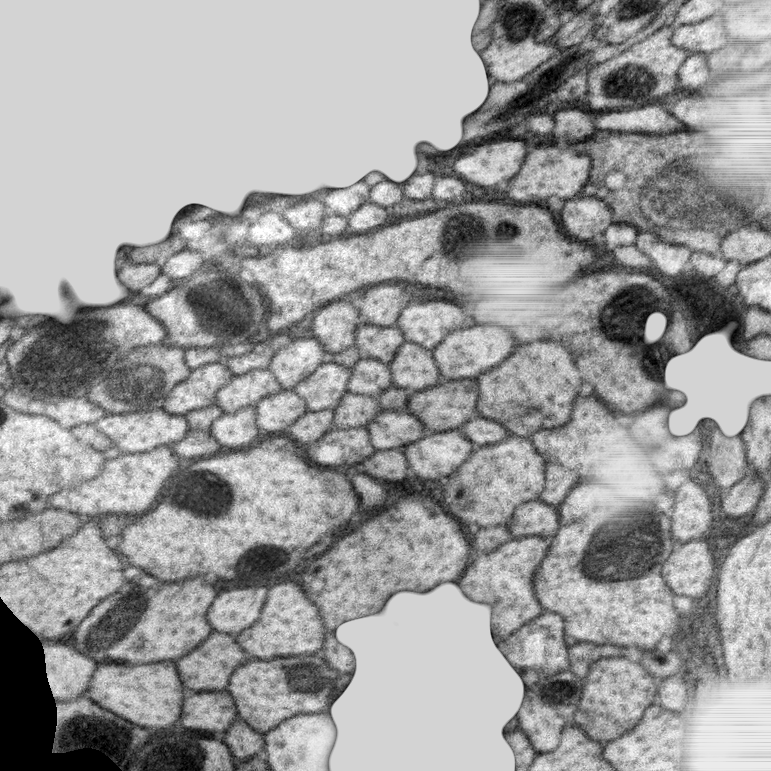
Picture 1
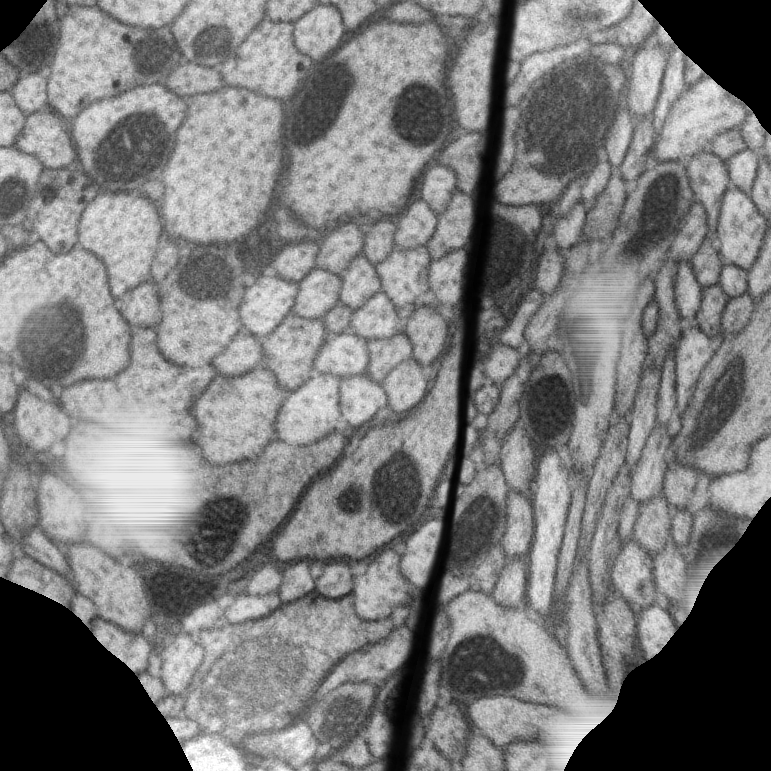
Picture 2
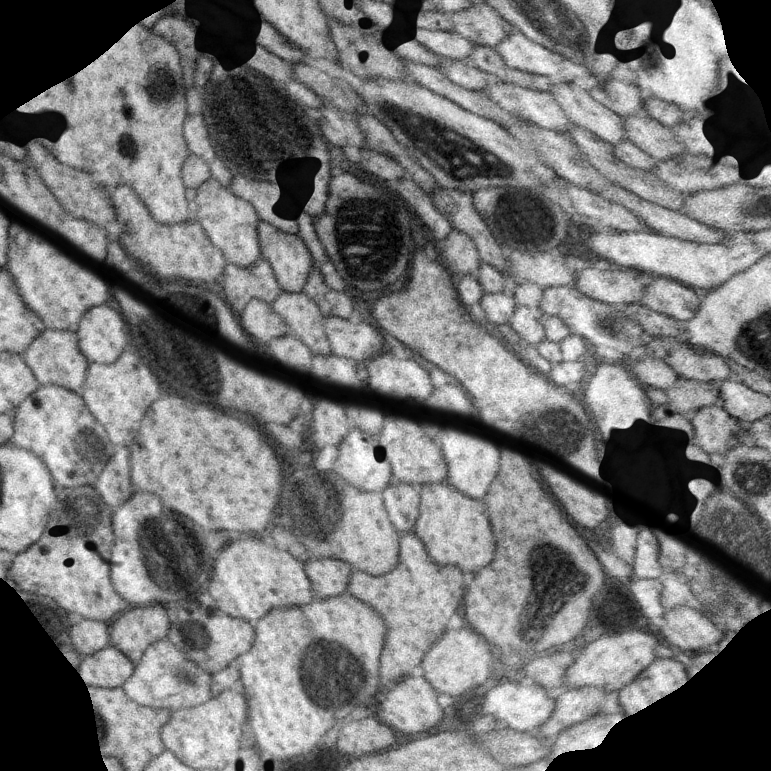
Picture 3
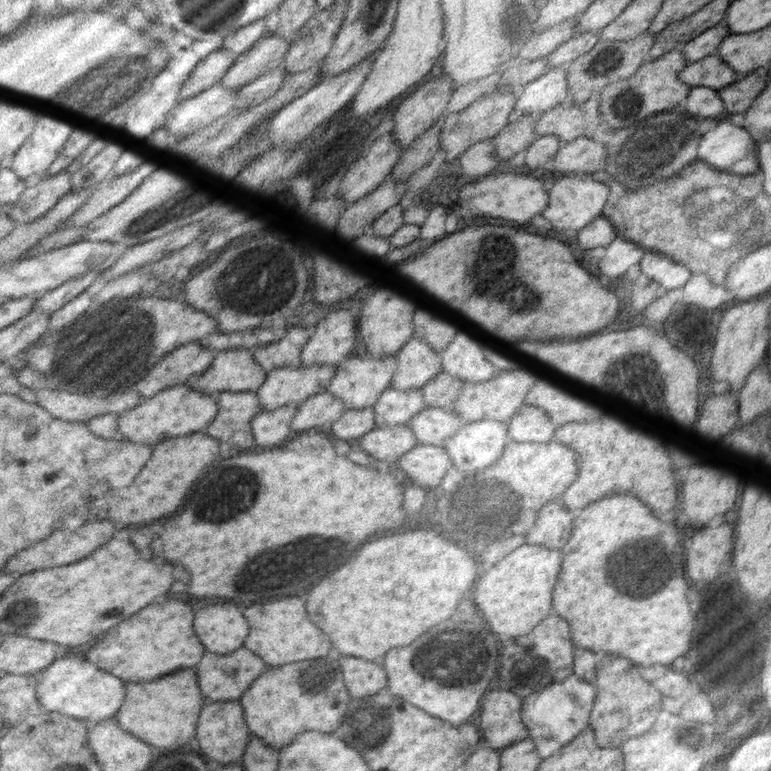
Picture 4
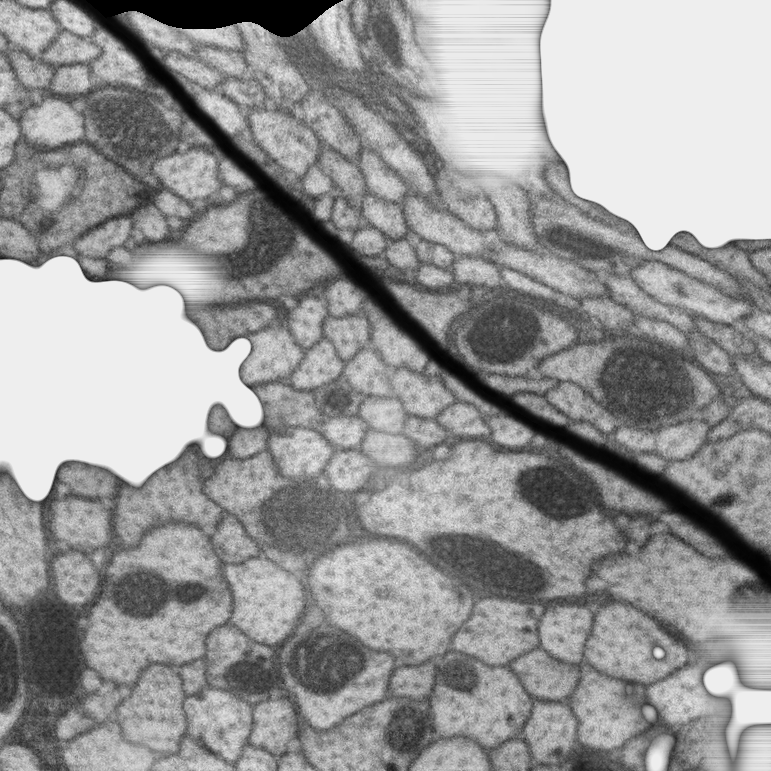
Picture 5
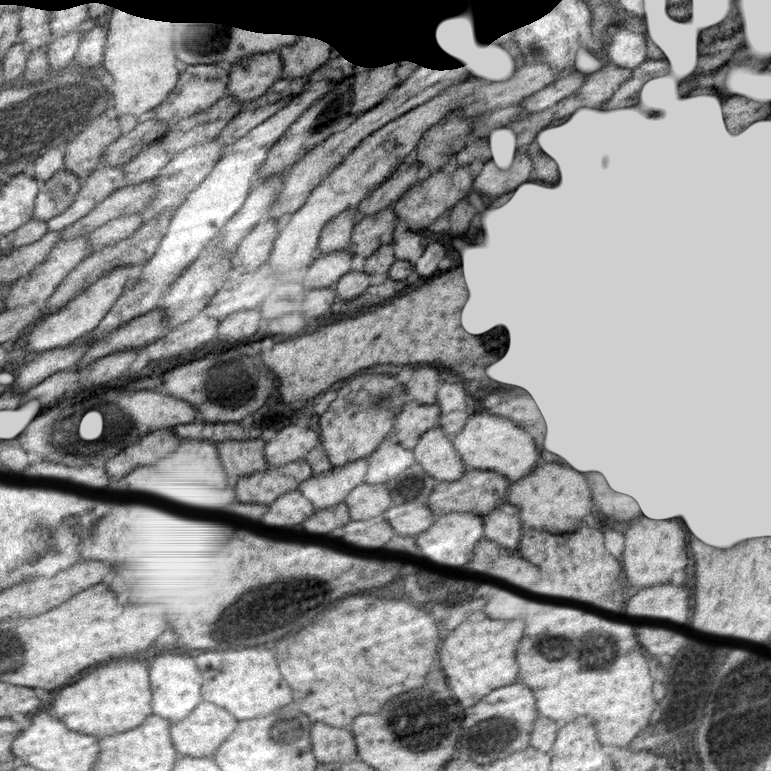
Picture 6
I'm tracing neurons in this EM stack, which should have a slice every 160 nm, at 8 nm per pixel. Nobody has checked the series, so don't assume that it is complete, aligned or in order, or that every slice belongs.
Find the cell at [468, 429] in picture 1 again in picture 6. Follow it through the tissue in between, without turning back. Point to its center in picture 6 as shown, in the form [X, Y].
[502, 525]

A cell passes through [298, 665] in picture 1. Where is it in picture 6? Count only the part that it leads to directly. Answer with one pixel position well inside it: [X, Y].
[267, 760]

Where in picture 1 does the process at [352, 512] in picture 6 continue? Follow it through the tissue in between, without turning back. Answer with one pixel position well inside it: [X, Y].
[354, 411]

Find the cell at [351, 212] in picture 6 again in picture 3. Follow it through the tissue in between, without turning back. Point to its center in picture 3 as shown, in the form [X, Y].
[617, 285]

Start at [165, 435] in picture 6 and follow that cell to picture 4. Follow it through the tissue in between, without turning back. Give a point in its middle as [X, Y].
[175, 369]

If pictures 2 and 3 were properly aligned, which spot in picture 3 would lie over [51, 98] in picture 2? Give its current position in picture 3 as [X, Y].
[97, 609]

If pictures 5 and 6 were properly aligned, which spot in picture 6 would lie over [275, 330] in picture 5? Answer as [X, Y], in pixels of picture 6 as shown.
[471, 415]

